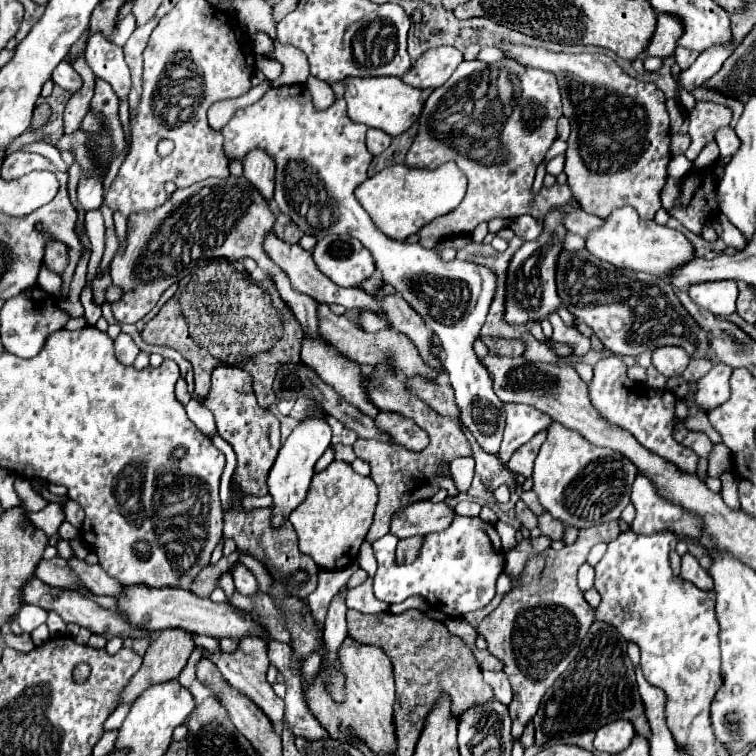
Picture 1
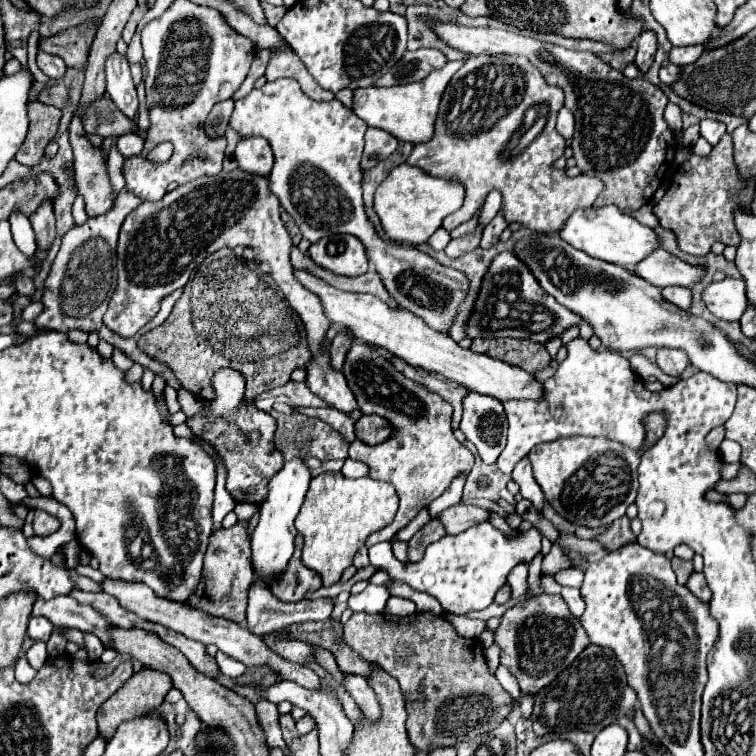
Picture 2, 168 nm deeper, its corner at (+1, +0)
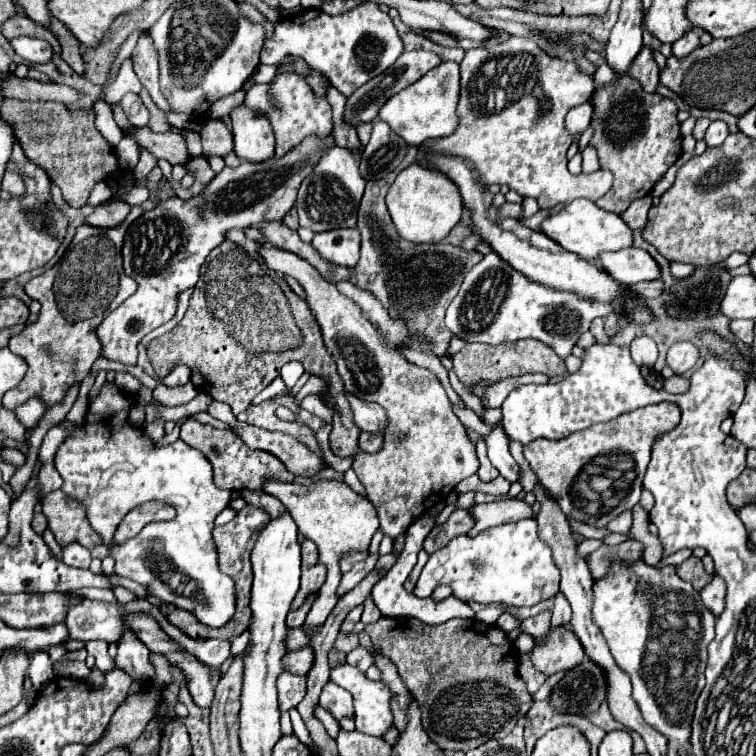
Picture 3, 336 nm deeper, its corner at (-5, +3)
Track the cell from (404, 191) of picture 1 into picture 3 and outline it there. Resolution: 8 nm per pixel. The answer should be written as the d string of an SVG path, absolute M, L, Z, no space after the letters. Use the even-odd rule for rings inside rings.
M412 163L398 173L386 195L386 205L398 235L410 243L440 243L460 221L462 213L462 197L458 185L444 173L432 171L418 163Z

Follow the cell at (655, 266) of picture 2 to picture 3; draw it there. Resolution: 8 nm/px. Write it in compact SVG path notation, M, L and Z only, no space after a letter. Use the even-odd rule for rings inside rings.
M622 249L604 253L598 257L600 267L608 271L614 279L626 285L642 283L642 281L654 281L660 279L660 265L654 261L654 257L644 249Z

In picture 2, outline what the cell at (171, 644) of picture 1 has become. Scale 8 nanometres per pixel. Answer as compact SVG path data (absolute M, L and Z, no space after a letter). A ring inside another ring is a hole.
M142 668L112 698L108 698L108 702L104 702L104 706L100 706L100 714L98 714L98 732L100 732L100 736L104 740L110 740L112 734L116 732L116 728L122 722L128 722L132 718L140 718L140 716L152 714L152 710L158 710L170 688L172 688L172 682L170 682L168 674L160 674L158 670Z

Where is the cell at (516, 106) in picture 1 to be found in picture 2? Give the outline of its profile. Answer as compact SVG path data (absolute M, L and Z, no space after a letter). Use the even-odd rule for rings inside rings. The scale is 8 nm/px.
M494 54L494 56L466 56L464 66L452 76L452 82L444 90L440 102L440 114L436 120L436 134L430 142L416 144L408 156L408 164L424 170L436 178L456 178L464 186L464 204L458 212L444 218L444 230L452 232L462 222L470 220L490 190L502 192L504 218L508 222L520 222L524 228L538 234L556 234L568 220L568 214L576 208L592 206L598 194L604 190L604 182L594 176L582 174L580 178L566 176L566 170L552 168L564 154L564 138L556 132L556 114L564 106L564 92L558 86L550 86L540 70L526 56ZM536 108L536 120L532 126L524 124L526 110Z

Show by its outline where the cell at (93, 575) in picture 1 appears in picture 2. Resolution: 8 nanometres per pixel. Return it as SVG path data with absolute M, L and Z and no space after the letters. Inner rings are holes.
M106 578L102 582L102 588L106 594L112 594L114 598L118 598L118 602L138 614L140 618L144 620L150 620L150 622L158 622L178 634L184 634L186 638L190 640L196 640L196 642L202 642L202 644L216 644L220 652L232 656L234 660L240 660L244 662L246 666L272 666L282 680L294 680L296 684L304 686L304 688L320 688L322 680L314 674L314 670L306 668L306 666L298 666L298 664L292 664L284 658L280 658L276 652L268 650L268 646L264 646L264 642L260 642L260 636L254 636L254 634L248 634L248 630L244 626L236 626L234 622L228 622L228 620L222 620L222 618L208 618L206 614L200 614L200 610L184 610L184 604L178 604L178 602L168 602L166 598L158 598L148 586L142 586L142 584L136 584L136 582L120 582L120 580L112 580L112 578Z

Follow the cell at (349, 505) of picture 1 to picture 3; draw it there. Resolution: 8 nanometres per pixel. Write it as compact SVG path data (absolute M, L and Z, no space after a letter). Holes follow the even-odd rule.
M320 479L310 485L298 485L298 483L280 483L280 481L270 481L264 487L266 493L278 497L284 507L290 511L294 517L298 529L302 535L312 539L318 547L318 561L326 565L328 577L324 587L318 591L318 599L314 601L304 625L306 629L314 629L316 625L322 625L330 611L336 605L336 587L340 583L342 571L340 571L340 557L346 553L354 551L368 551L372 535L378 531L380 521L378 521L378 509L376 505L356 493L352 487L348 487L344 481L330 481L330 479Z

